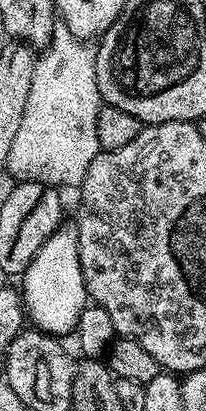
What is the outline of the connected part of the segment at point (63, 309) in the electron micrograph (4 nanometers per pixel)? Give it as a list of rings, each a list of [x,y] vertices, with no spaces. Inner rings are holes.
[[[74,222],[63,223],[40,246],[36,258],[20,277],[20,295],[25,315],[39,332],[49,332],[52,336],[66,338],[73,333],[80,322],[80,314],[88,306],[86,283],[80,266],[80,242],[78,225]]]

